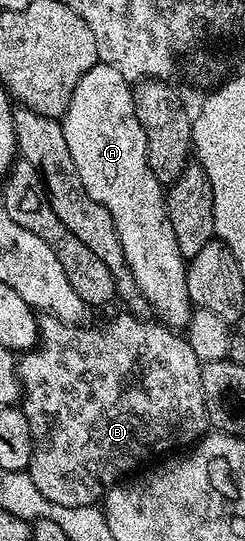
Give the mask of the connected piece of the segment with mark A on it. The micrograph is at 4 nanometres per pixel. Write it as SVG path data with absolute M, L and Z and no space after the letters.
M96 63L93 69L89 69L89 73L81 77L77 89L73 89L73 97L61 122L65 142L69 144L69 154L73 156L73 165L77 165L77 173L81 173L81 185L85 185L85 193L89 193L93 201L109 209L117 237L121 241L121 249L125 249L125 261L129 261L129 269L133 269L133 277L147 298L147 304L166 326L172 329L186 328L193 310L187 288L187 263L177 249L173 225L169 225L164 184L159 183L157 177L153 177L153 169L149 169L147 142L141 121L137 121L132 84L121 77L113 65Z

